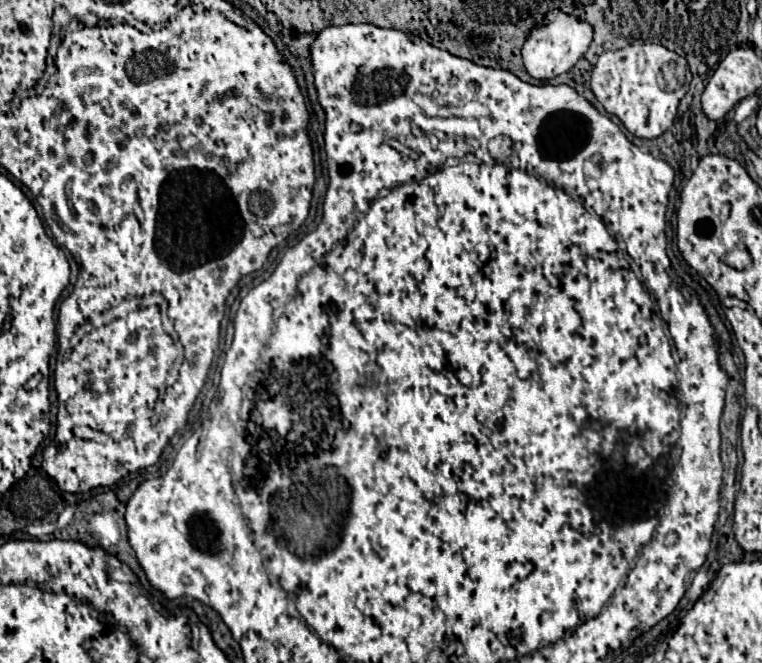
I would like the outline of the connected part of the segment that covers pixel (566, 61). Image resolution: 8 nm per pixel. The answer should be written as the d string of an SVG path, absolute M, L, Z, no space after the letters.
M551 10L545 16L543 24L539 24L531 32L531 36L527 38L527 42L523 46L525 68L533 78L539 78L539 80L559 76L559 74L571 70L575 66L575 62L587 52L591 38L593 38L593 28L587 22L573 18L569 14L563 14L559 10Z

